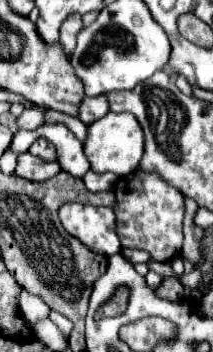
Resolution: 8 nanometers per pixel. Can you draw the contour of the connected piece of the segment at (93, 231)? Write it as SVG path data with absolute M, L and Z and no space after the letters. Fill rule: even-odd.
M65 204L59 210L59 218L65 230L79 238L89 250L103 256L121 252L116 233L116 216L112 208Z

